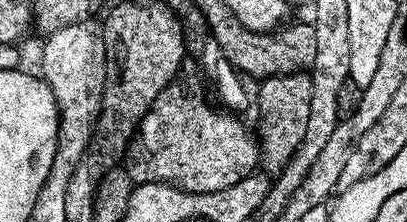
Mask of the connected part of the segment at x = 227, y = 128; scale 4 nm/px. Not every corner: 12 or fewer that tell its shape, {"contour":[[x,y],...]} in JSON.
{"contour":[[186,60],[122,163],[134,184],[222,192],[257,169],[249,127]]}

